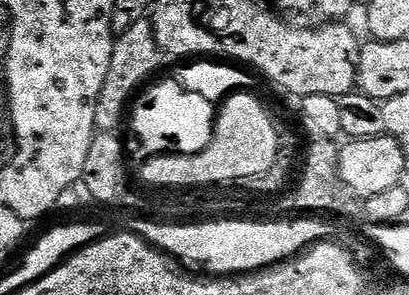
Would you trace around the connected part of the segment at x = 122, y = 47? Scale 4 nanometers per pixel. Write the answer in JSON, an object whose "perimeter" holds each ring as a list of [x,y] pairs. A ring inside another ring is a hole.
{"perimeter":[[[150,20],[133,23],[129,31],[118,34],[113,47],[113,59],[109,63],[109,75],[105,75],[105,87],[101,87],[101,95],[97,103],[95,127],[100,133],[115,133],[118,125],[125,121],[123,108],[136,96],[139,84],[146,77],[151,77],[163,65],[165,54],[157,43],[154,24]]]}

